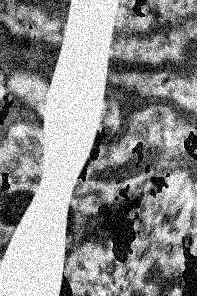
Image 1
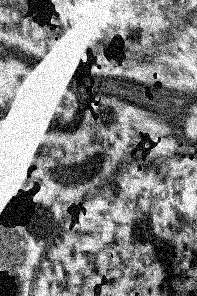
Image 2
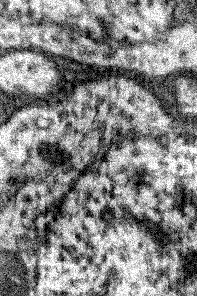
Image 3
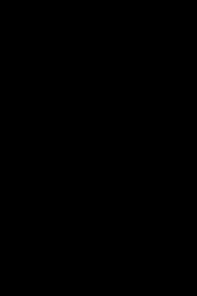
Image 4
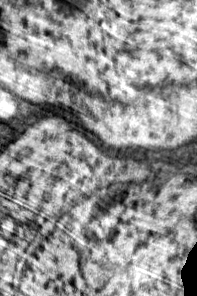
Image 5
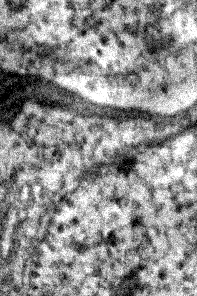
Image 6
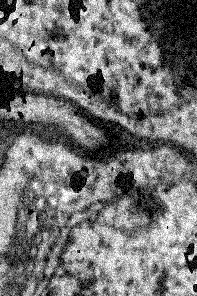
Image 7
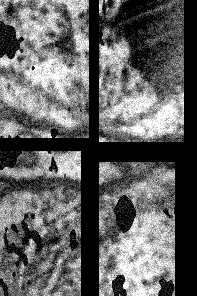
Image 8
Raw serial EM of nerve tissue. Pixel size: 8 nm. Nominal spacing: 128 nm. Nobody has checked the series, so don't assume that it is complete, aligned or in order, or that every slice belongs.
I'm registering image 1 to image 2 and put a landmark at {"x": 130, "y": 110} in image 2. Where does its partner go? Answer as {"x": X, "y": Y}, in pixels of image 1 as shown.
{"x": 169, "y": 107}

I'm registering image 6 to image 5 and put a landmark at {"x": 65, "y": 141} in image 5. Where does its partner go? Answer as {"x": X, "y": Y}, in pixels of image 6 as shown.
{"x": 66, "y": 113}

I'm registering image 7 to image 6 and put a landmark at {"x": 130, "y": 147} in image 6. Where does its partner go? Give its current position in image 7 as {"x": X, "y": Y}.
{"x": 148, "y": 181}

